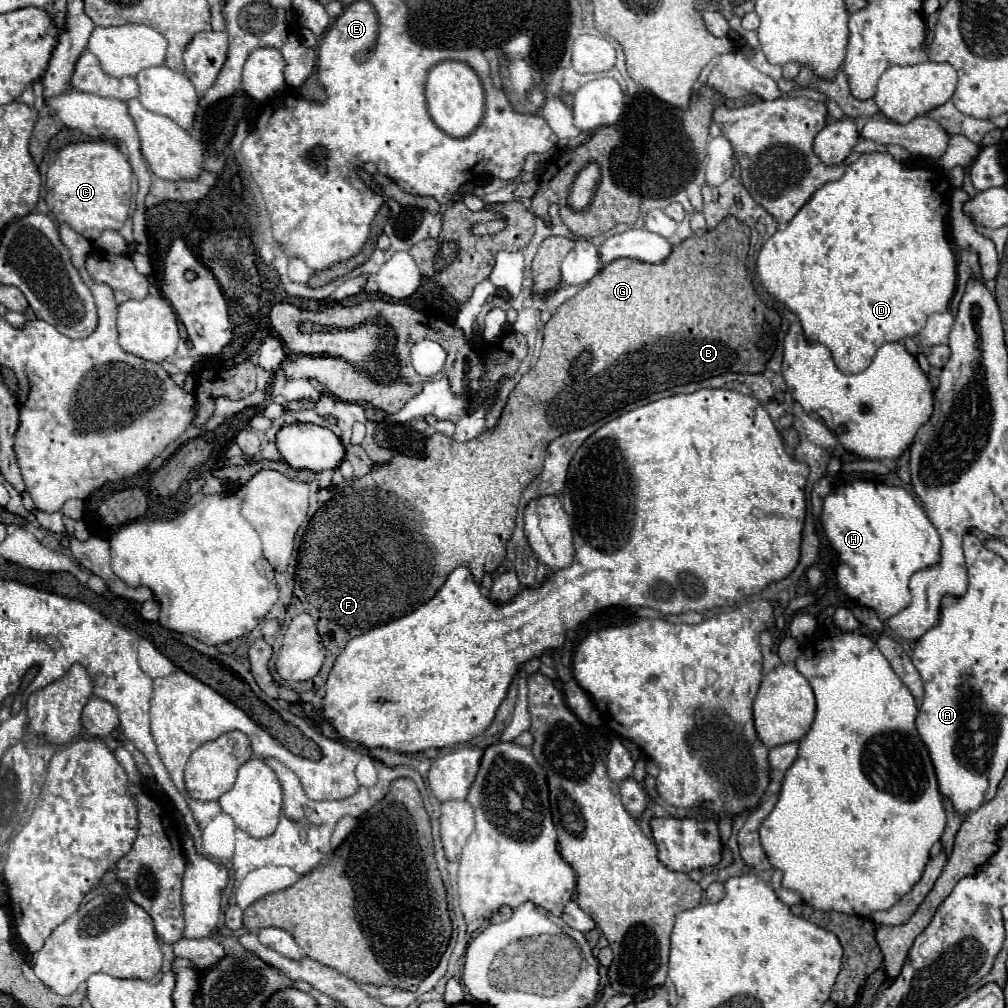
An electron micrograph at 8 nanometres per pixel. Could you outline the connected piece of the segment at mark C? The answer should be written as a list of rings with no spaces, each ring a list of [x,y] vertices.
[[[112,142],[68,144],[46,174],[46,204],[60,224],[68,224],[88,240],[96,240],[106,228],[120,230],[130,210],[132,168]]]

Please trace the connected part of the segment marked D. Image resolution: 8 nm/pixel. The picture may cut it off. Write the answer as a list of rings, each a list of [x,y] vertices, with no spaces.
[[[864,152],[860,158],[850,164],[840,180],[826,182],[822,188],[818,188],[812,198],[798,210],[798,214],[788,222],[784,230],[774,232],[762,246],[758,258],[756,258],[756,274],[768,294],[772,294],[776,300],[780,300],[792,314],[800,318],[804,336],[808,342],[818,342],[824,344],[830,352],[832,358],[838,366],[840,372],[844,374],[858,374],[868,368],[872,362],[876,350],[884,342],[900,342],[908,336],[916,336],[924,326],[930,314],[934,312],[946,312],[950,298],[956,288],[956,258],[952,252],[950,236],[948,236],[948,212],[950,212],[950,184],[946,176],[936,170],[936,168],[926,168],[926,166],[904,166],[902,162],[894,160],[886,152]]]

